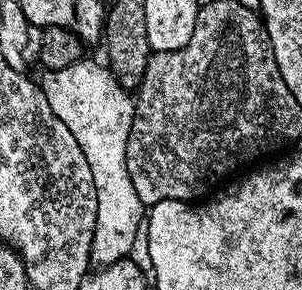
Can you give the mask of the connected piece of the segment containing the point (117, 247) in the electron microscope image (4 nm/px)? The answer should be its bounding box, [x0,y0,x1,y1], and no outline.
[42,60,144,268]

